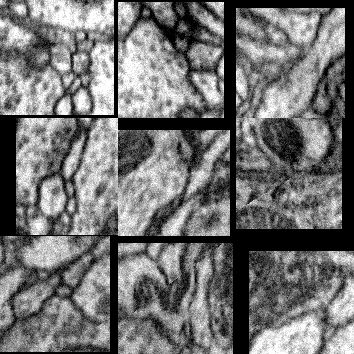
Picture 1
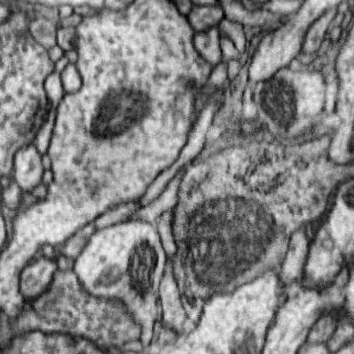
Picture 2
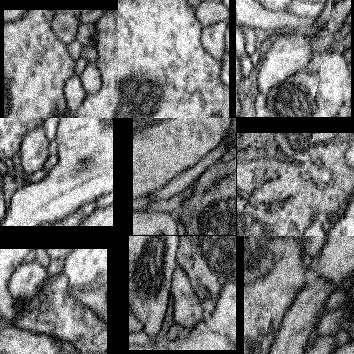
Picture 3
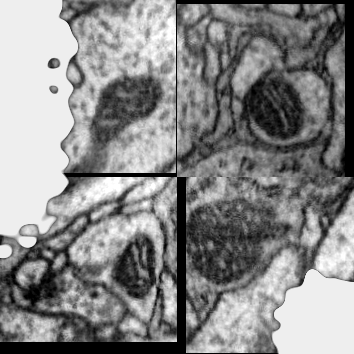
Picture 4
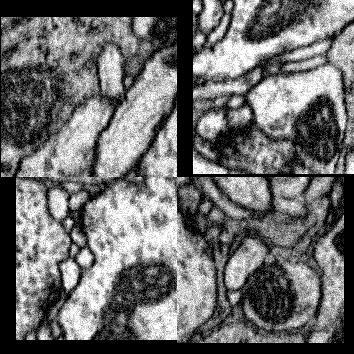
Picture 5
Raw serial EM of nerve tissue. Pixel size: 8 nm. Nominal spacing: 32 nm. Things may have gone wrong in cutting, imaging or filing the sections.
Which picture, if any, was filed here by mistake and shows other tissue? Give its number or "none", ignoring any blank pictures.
none

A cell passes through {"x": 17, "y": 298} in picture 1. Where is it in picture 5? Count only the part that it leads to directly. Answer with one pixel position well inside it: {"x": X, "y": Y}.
{"x": 212, "y": 127}

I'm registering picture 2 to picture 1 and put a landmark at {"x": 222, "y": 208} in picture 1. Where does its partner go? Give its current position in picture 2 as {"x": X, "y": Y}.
{"x": 212, "y": 169}

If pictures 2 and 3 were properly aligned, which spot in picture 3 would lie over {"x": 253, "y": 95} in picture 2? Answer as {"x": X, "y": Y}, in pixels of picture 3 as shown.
{"x": 266, "y": 100}

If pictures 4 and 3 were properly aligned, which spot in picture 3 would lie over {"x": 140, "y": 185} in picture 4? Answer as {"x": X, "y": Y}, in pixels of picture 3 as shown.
{"x": 160, "y": 190}

